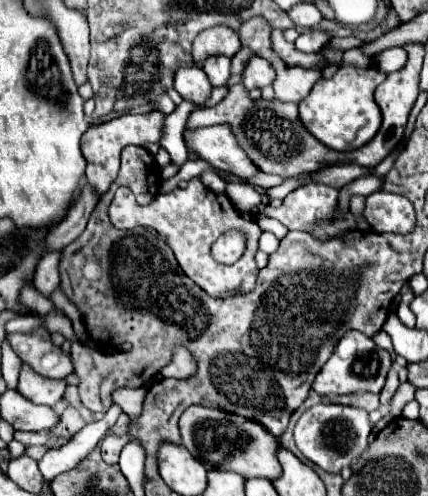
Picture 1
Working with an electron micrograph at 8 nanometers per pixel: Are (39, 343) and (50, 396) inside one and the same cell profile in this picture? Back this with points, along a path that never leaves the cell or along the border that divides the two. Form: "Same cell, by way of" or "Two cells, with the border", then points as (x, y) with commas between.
Two cells, with the border (23, 362), (27, 363), (27, 366), (32, 367), (32, 369), (34, 369), (36, 373), (39, 373), (44, 377), (55, 380), (65, 379)

